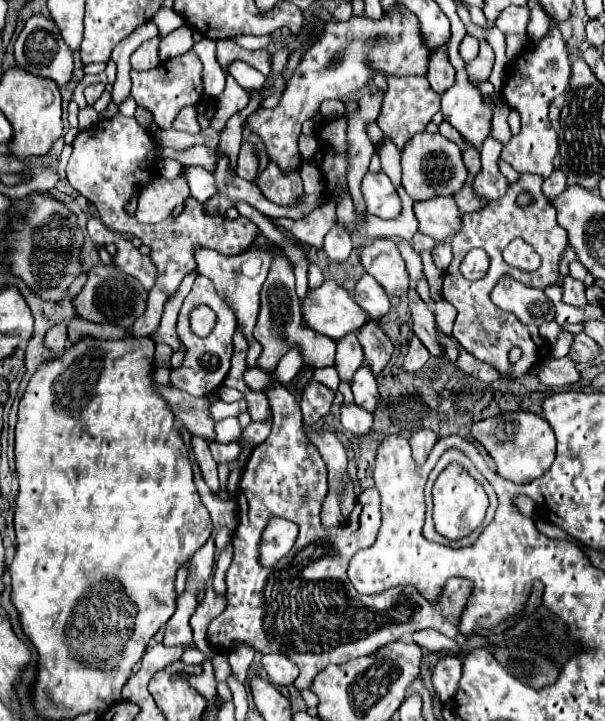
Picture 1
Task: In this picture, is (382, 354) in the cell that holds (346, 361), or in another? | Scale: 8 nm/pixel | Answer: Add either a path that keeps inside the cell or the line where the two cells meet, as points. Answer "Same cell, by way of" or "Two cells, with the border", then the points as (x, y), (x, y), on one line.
Two cells, with the border (356, 333), (357, 339), (359, 340), (359, 343), (361, 344), (361, 347), (364, 351), (366, 366)

